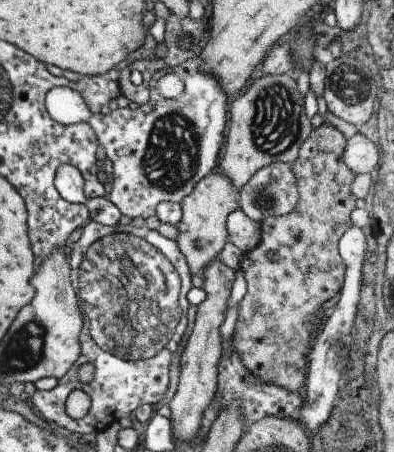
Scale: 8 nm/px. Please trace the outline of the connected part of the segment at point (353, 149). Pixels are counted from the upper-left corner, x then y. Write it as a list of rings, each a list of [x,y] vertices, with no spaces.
[[[358,132],[346,139],[341,156],[348,170],[356,175],[368,174],[378,164],[378,152],[374,144]]]

